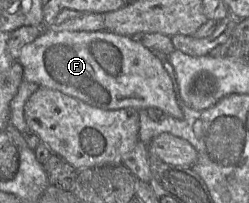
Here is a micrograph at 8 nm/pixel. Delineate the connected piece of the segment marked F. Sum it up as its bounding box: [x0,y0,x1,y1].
[17,30,182,119]

